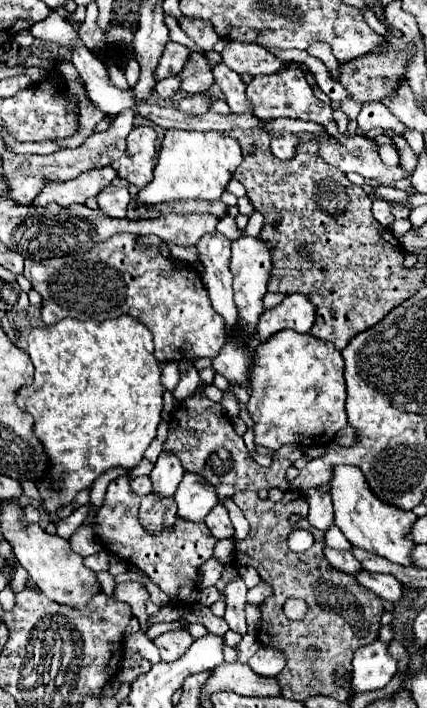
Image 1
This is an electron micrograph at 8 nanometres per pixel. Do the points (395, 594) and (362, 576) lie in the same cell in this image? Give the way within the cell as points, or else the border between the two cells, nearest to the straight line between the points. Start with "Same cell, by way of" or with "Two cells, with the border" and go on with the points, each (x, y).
Same cell, by way of (379, 585)

